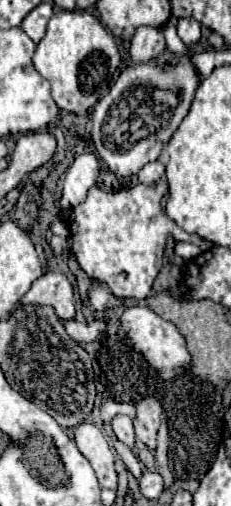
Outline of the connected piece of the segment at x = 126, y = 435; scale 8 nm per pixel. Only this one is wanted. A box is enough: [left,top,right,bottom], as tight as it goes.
[113,415,135,447]

